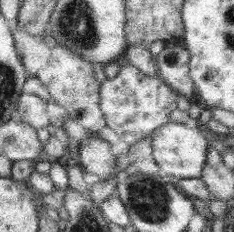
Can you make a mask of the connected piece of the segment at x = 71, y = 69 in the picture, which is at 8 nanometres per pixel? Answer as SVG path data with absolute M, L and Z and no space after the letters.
M44 33L42 36L51 49L51 59L45 67L42 67L35 75L45 85L50 97L68 113L68 118L77 121L87 131L98 134L106 125L103 113L100 109L100 83L93 72L90 61L69 51L67 47L61 47L53 37Z

